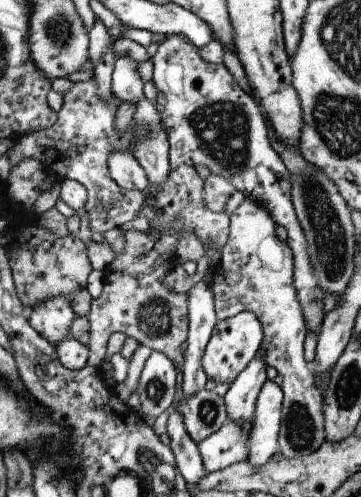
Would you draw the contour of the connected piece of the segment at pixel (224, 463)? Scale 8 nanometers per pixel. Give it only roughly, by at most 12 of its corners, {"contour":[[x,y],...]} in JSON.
{"contour":[[253,422],[198,443],[209,472],[246,461]]}

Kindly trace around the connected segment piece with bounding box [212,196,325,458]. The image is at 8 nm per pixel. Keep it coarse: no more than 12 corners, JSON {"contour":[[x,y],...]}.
{"contour":[[253,196],[235,212],[212,288],[222,321],[263,322],[284,378],[281,452],[324,442],[306,368],[296,258]]}

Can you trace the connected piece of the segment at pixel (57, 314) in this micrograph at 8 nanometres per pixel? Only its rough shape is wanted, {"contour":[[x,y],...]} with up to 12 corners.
{"contour":[[65,296],[29,312],[34,328],[57,346],[71,338],[77,316]]}

